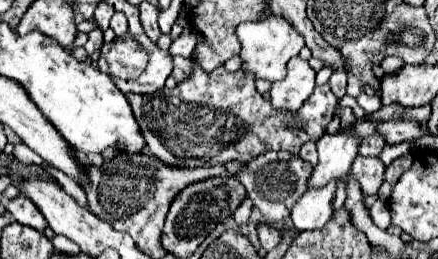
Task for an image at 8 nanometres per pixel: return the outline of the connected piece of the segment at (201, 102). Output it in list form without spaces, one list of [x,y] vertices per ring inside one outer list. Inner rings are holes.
[[[193,56],[191,64],[193,72],[169,92],[165,88],[147,96],[127,94],[147,148],[167,166],[199,168],[227,160],[251,162],[267,150],[299,154],[299,148],[307,140],[319,140],[319,136],[325,134],[333,118],[337,98],[329,90],[329,84],[317,86],[299,112],[285,112],[273,110],[273,106],[263,100],[251,74],[243,74],[241,70],[227,72],[223,66],[215,68],[215,72],[203,72]]]

